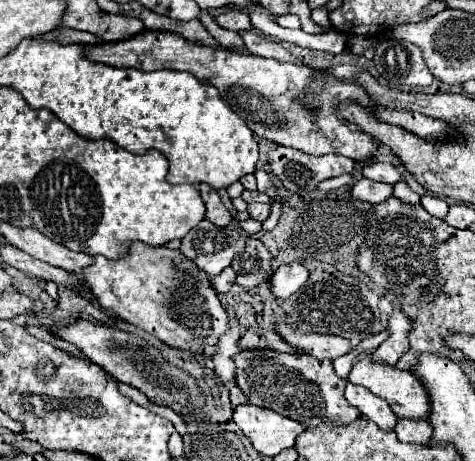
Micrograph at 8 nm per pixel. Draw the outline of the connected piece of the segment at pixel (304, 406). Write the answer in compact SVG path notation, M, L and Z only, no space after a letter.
M241 350L233 356L235 362L235 382L241 392L249 398L251 404L269 408L277 414L283 414L291 420L297 420L305 426L315 426L321 422L337 422L349 424L361 412L351 406L343 392L347 380L339 378L333 372L331 360L317 360L307 354L285 354L275 350Z

